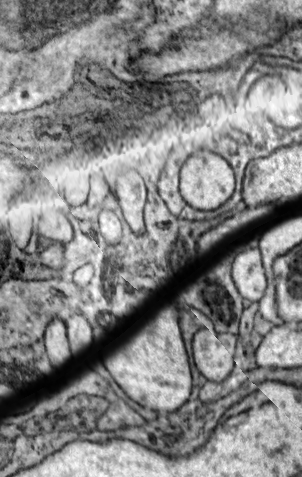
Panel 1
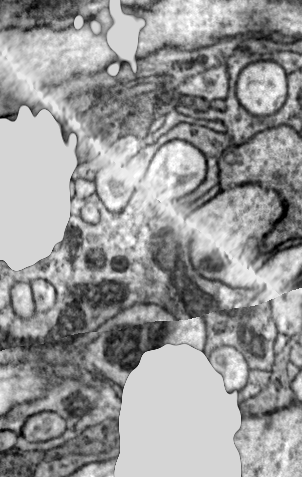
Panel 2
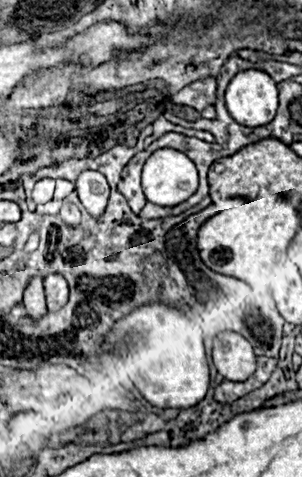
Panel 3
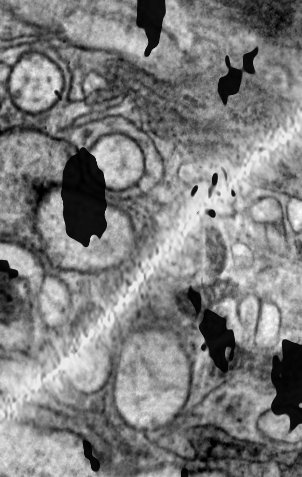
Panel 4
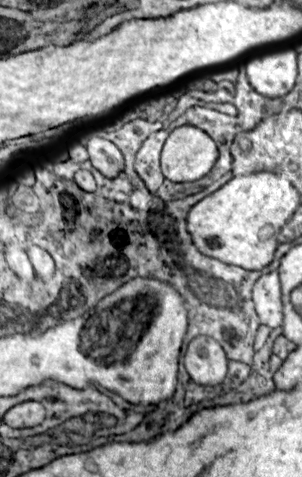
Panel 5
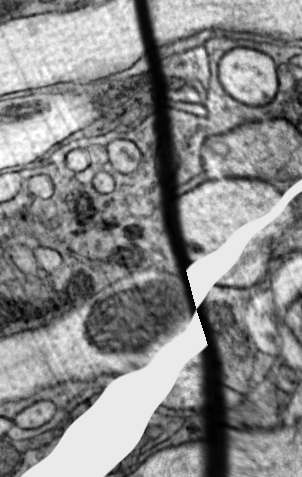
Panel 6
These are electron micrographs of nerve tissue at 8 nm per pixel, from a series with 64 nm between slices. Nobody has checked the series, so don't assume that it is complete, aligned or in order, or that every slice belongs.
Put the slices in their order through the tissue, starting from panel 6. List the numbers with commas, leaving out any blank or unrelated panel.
6, 5, 2, 3, 1, 4

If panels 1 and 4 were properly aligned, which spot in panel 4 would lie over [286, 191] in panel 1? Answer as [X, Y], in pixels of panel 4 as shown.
[37, 172]

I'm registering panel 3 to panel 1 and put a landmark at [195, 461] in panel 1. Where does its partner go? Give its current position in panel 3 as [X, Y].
[207, 456]

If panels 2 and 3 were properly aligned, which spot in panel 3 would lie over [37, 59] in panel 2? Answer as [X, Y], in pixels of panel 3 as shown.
[32, 68]

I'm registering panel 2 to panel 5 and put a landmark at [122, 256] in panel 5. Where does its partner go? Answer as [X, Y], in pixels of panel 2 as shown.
[123, 278]

